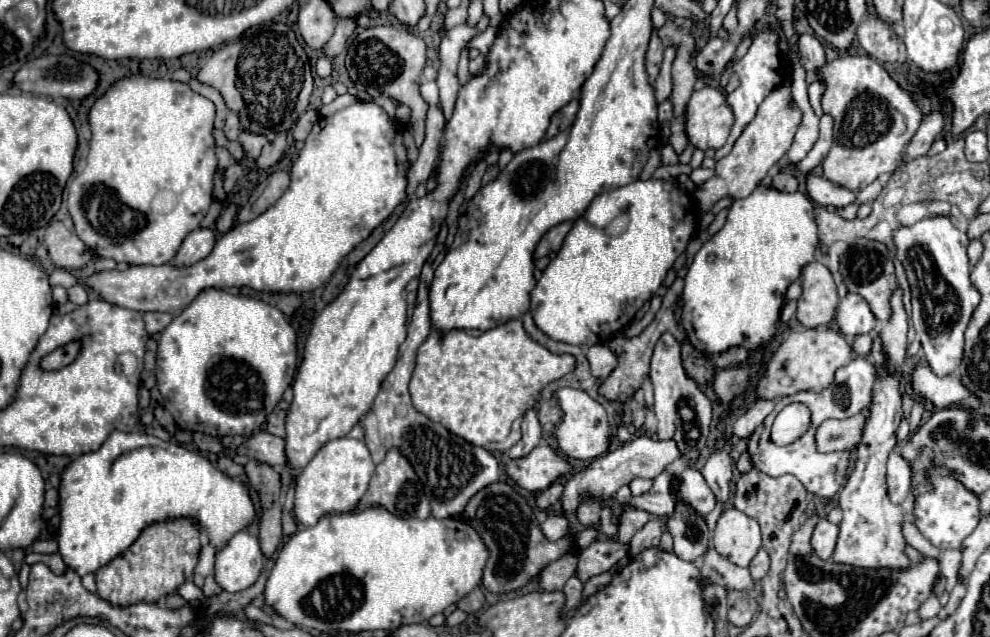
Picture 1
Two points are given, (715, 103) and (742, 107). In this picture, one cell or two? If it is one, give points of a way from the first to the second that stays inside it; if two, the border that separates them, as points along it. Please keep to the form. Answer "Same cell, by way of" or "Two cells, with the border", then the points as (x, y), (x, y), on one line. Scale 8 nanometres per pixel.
Two cells, with the border (716, 150), (725, 145), (734, 123), (733, 112), (727, 103), (726, 94)

